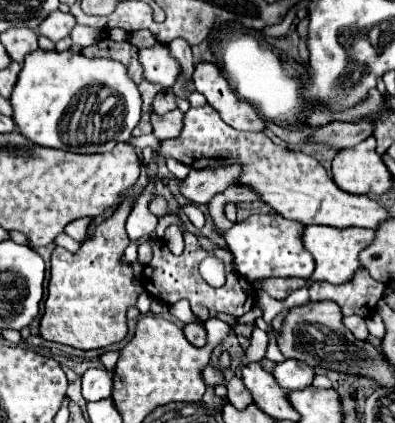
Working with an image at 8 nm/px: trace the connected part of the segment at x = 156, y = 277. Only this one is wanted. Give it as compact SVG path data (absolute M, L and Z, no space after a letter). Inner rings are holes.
M183 233L185 239L185 249L181 255L173 255L169 251L169 247L161 241L161 239L147 239L147 243L153 249L153 259L149 265L145 265L143 269L143 287L155 297L161 299L167 305L173 305L179 299L187 299L191 303L191 311L201 319L207 321L209 317L215 317L215 313L227 313L233 317L241 317L247 311L253 309L253 305L257 303L257 291L253 289L253 285L247 279L241 279L233 269L231 269L231 255L223 249L215 249L211 253L203 251L197 243L197 237L193 233ZM207 255L215 255L225 263L225 271L227 271L227 281L223 287L211 287L199 273L199 263L207 257Z

